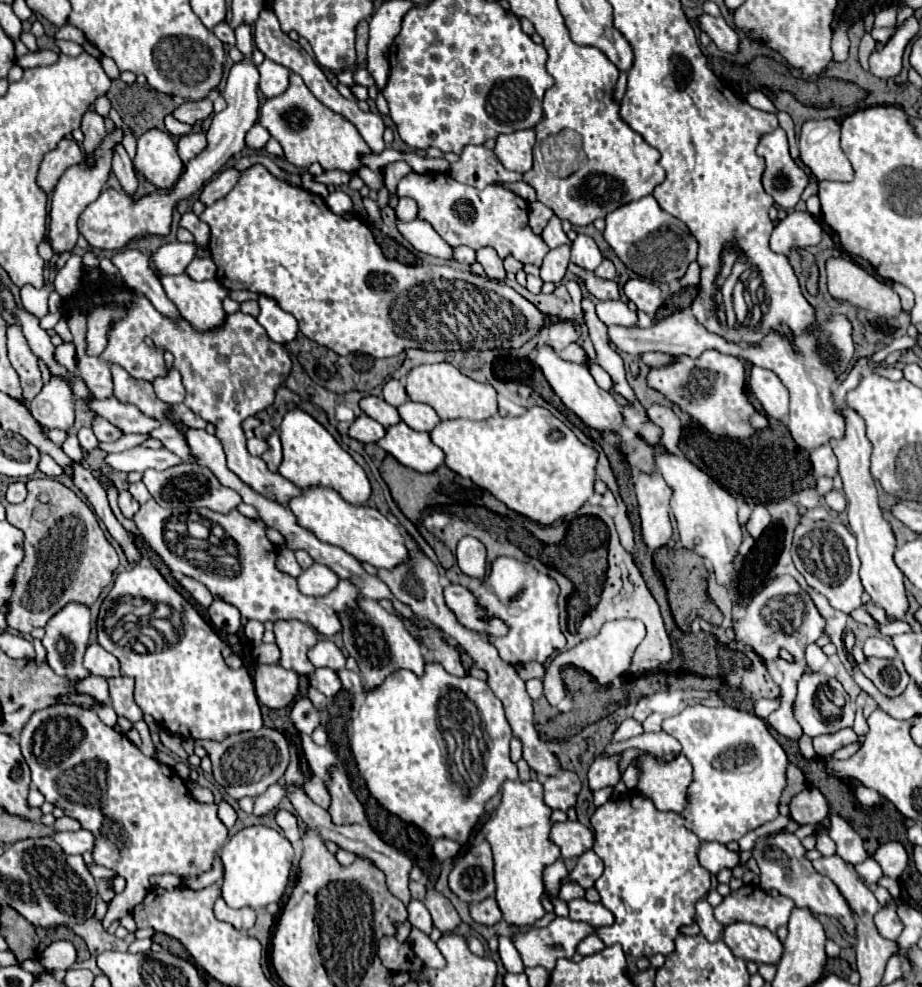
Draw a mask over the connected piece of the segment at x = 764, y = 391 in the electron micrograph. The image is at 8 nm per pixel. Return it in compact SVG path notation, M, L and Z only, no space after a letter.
M754 366L750 372L750 390L764 406L768 418L776 418L780 422L786 422L788 390L774 372Z

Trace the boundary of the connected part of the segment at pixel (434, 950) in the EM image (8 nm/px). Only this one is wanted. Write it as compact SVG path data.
M410 926L410 934L406 938L406 944L412 946L414 954L424 962L424 968L444 968L446 960L444 956L438 952L438 946L432 942L424 932L420 932L418 928Z

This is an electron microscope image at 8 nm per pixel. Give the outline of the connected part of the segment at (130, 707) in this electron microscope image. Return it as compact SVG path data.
M118 676L118 678L110 678L108 680L110 686L110 704L116 710L118 716L128 718L130 722L136 722L142 718L142 710L138 708L138 704L134 704L134 678L128 676Z

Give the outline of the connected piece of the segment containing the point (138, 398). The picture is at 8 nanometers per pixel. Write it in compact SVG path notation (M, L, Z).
M108 364L112 382L114 382L114 398L122 404L134 404L144 416L166 416L170 412L170 404L156 398L152 384L146 380L134 380L124 368L118 364Z

